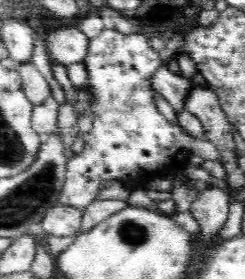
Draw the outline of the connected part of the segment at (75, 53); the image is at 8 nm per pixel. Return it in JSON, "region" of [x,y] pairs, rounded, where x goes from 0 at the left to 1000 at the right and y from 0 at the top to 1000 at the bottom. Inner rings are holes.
{"region":[[[245,97],[180,125],[176,165],[216,226],[273,237],[339,219],[351,197],[355,147],[359,133],[322,100]]]}

